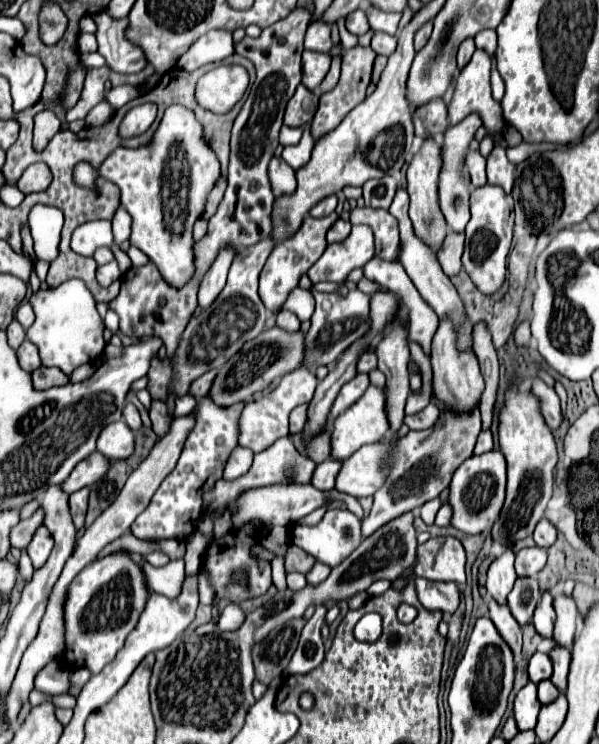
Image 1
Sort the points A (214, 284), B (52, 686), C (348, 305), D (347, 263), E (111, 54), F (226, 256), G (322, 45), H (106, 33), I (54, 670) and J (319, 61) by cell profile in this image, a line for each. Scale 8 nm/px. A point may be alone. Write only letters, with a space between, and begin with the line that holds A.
A F
B I
C
D
E H
G
J

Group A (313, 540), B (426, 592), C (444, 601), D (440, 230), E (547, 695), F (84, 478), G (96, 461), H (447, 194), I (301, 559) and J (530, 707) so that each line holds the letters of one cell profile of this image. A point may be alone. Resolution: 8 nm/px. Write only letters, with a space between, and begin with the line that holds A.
A
B C
D
E
F G
H
I
J

